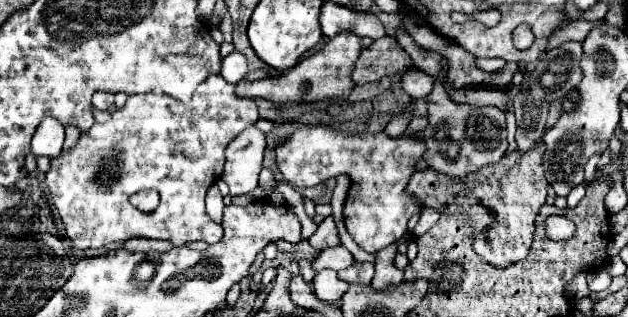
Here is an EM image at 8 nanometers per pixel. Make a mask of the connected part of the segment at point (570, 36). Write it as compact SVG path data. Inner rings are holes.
M596 20L592 22L574 21L569 26L562 28L561 30L559 29L556 33L553 33L551 37L549 37L547 48L553 49L568 40L583 42L590 30L602 22L603 20Z

